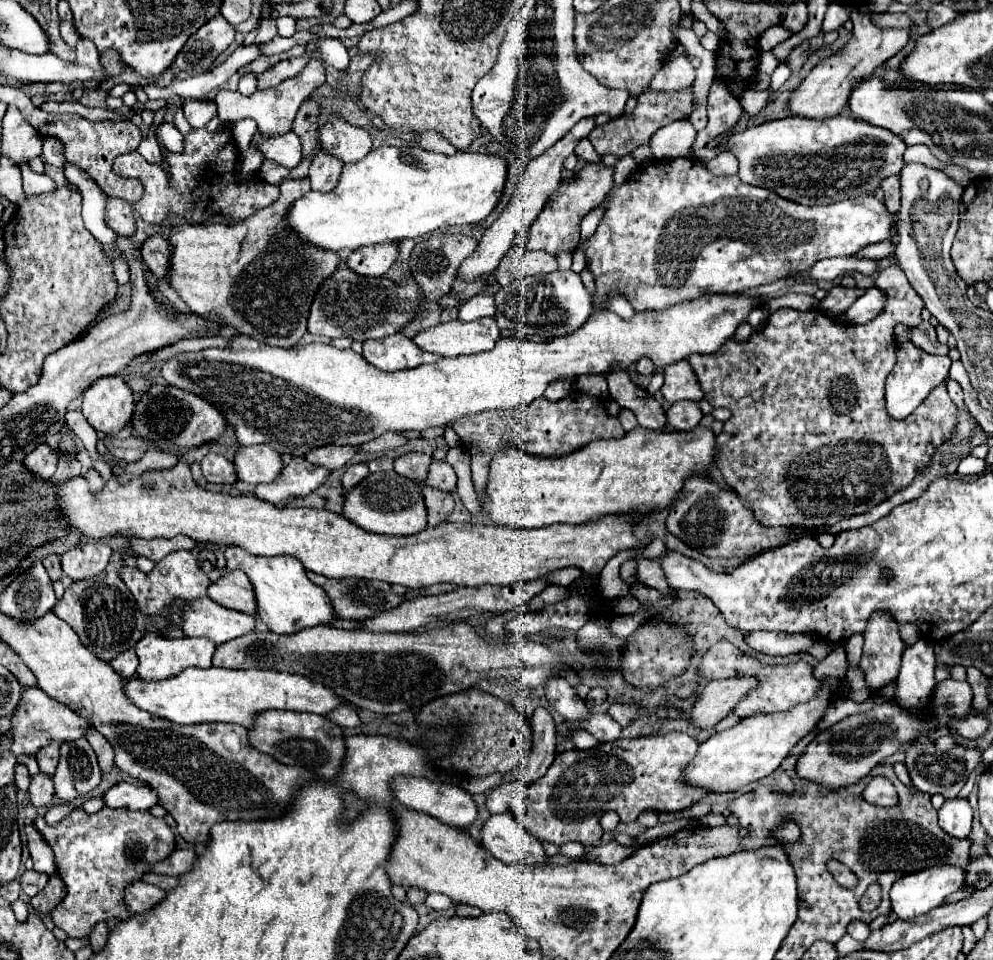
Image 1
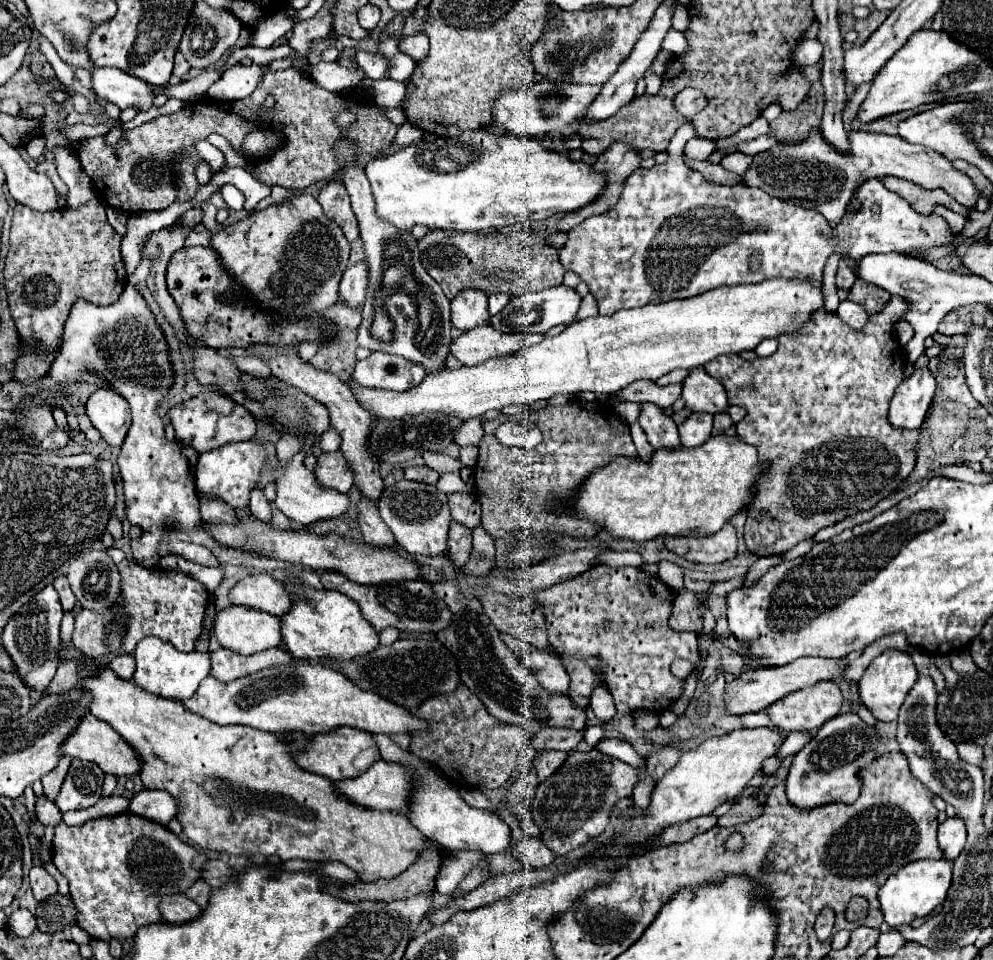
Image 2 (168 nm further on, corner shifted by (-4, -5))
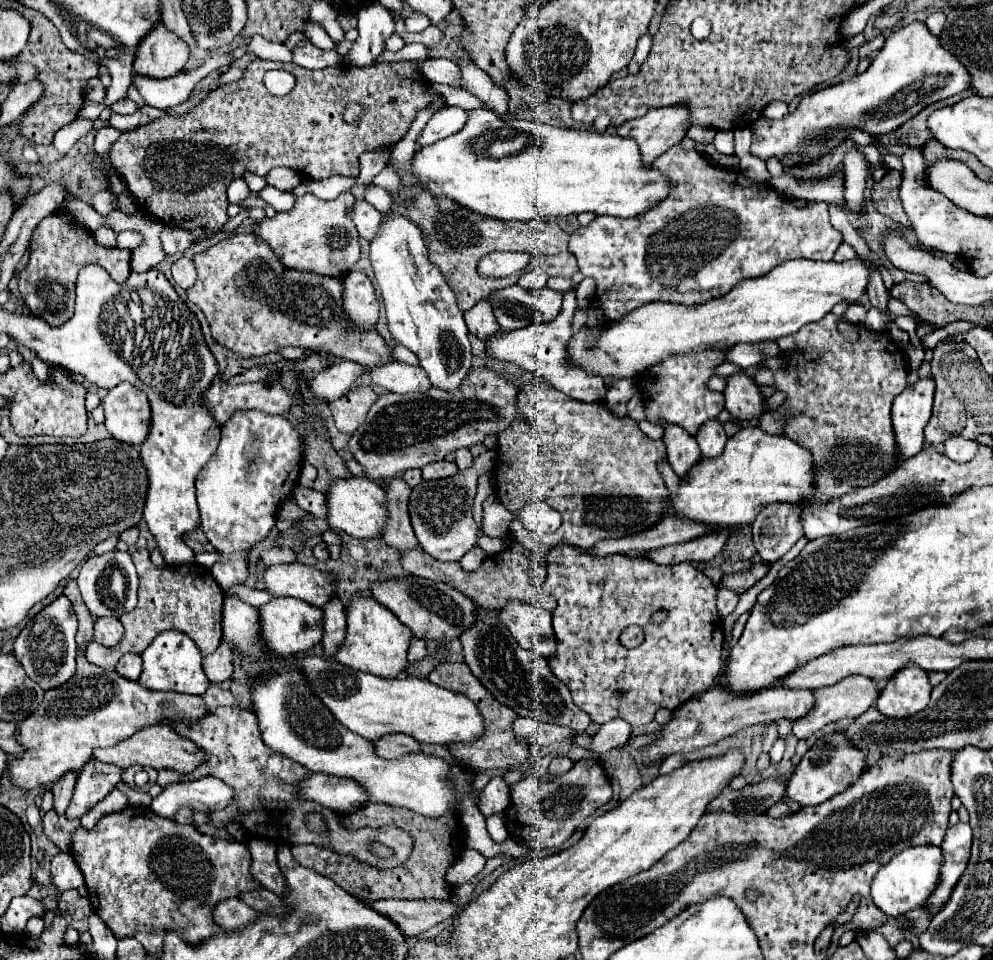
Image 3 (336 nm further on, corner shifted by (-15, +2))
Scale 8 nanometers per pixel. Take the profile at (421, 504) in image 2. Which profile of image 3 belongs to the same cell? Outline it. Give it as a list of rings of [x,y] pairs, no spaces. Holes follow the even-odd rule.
[[[484,451],[474,457],[472,467],[466,471],[458,471],[452,477],[436,479],[436,481],[420,481],[410,493],[410,519],[416,533],[418,543],[426,553],[430,553],[438,561],[460,561],[464,553],[468,553],[476,545],[478,527],[472,519],[472,503],[476,495],[476,481],[480,475],[488,473],[494,467],[494,451]]]

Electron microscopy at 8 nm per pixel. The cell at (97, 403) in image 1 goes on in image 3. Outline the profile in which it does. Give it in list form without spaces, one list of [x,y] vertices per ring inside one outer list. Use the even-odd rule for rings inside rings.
[[[118,383],[102,399],[108,433],[128,445],[142,445],[150,427],[146,395],[130,383]]]

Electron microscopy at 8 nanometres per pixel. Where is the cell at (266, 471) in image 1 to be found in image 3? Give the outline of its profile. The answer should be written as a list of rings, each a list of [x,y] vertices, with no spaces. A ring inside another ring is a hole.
[[[356,475],[348,479],[334,479],[328,491],[324,493],[324,503],[326,503],[326,521],[332,529],[342,529],[358,539],[382,535],[382,527],[386,521],[386,497],[378,483]]]

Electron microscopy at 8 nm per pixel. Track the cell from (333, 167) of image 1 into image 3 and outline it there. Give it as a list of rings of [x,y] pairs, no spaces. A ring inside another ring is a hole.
[[[356,199],[352,205],[352,221],[360,233],[360,237],[364,237],[366,241],[370,241],[374,237],[374,233],[378,231],[382,213],[376,211],[368,201],[364,199]]]

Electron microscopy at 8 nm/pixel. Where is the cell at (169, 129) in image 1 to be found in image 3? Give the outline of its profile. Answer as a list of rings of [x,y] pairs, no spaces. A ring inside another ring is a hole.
[[[242,179],[230,181],[230,185],[228,185],[228,201],[230,203],[240,203],[248,195],[250,195],[250,189],[248,189],[248,185]]]

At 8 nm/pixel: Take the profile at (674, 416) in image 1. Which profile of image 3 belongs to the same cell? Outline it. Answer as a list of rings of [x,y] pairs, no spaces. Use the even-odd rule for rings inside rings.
[[[712,419],[708,423],[704,423],[698,433],[696,433],[696,441],[700,445],[700,451],[704,453],[704,457],[716,457],[716,453],[720,455],[726,441],[728,441],[728,435],[724,433],[724,427],[720,425],[718,419]]]

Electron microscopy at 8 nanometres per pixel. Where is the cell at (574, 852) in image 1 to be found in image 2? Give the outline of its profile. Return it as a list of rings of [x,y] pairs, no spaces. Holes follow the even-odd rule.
[[[525,836],[523,840],[517,840],[513,846],[513,856],[527,868],[545,868],[555,860],[553,852],[537,836]]]

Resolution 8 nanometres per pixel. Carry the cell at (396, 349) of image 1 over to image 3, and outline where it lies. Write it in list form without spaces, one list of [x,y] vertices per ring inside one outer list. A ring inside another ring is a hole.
[[[392,361],[388,365],[378,365],[376,369],[370,369],[368,373],[370,373],[370,379],[374,381],[374,385],[384,387],[392,393],[428,391],[432,387],[424,369],[420,369],[420,365]]]

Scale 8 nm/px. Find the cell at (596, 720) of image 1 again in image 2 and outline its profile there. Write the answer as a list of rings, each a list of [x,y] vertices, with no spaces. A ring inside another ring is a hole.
[[[541,728],[533,732],[529,740],[537,754],[549,752],[549,750],[571,752],[577,746],[577,742],[581,742],[581,732],[573,728]]]

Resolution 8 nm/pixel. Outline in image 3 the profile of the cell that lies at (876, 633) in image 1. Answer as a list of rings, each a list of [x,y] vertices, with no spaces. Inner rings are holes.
[[[900,669],[880,691],[876,709],[886,717],[912,717],[922,711],[930,699],[932,685],[924,669]]]

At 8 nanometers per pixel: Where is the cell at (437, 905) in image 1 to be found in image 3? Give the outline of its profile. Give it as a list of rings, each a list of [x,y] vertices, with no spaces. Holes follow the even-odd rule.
[[[503,813],[488,817],[486,827],[492,839],[498,844],[503,843],[509,837]]]

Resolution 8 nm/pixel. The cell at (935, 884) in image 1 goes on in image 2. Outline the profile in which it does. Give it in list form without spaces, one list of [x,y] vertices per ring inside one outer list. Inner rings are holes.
[[[913,860],[907,862],[897,872],[893,872],[877,892],[885,922],[891,926],[899,926],[899,924],[911,924],[915,918],[929,916],[933,908],[943,904],[947,896],[947,890],[951,886],[951,870],[953,864],[945,860]]]

